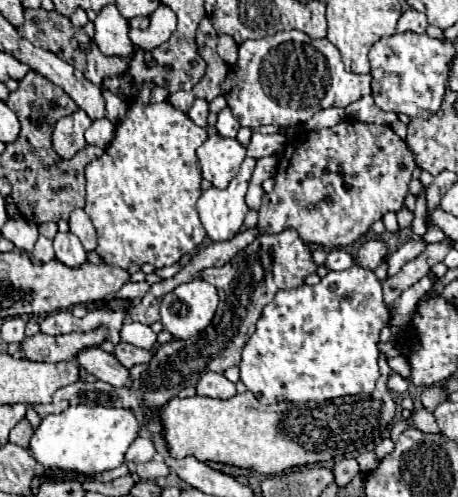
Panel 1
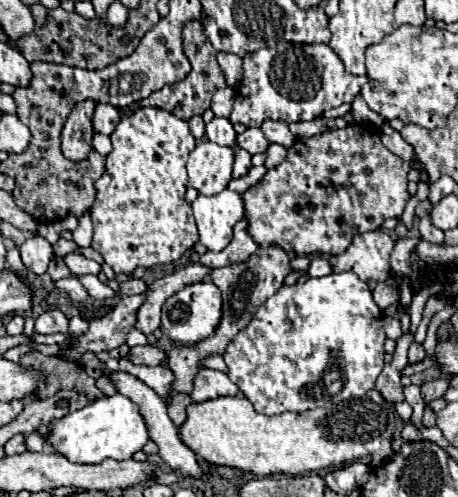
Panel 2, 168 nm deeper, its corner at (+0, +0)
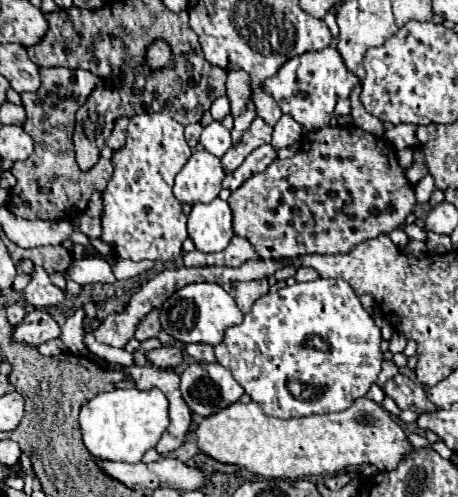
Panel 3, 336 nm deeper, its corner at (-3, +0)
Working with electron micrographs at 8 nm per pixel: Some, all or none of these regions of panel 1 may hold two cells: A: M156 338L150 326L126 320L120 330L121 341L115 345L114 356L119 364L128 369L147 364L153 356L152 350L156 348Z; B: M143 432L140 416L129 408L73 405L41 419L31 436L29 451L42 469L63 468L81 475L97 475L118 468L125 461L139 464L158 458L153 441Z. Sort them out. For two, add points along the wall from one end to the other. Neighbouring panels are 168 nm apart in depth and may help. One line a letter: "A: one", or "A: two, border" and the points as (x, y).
A: two, border (121, 341), (136, 346), (151, 350)
B: two, border (142, 432), (128, 446), (124, 454), (125, 460)

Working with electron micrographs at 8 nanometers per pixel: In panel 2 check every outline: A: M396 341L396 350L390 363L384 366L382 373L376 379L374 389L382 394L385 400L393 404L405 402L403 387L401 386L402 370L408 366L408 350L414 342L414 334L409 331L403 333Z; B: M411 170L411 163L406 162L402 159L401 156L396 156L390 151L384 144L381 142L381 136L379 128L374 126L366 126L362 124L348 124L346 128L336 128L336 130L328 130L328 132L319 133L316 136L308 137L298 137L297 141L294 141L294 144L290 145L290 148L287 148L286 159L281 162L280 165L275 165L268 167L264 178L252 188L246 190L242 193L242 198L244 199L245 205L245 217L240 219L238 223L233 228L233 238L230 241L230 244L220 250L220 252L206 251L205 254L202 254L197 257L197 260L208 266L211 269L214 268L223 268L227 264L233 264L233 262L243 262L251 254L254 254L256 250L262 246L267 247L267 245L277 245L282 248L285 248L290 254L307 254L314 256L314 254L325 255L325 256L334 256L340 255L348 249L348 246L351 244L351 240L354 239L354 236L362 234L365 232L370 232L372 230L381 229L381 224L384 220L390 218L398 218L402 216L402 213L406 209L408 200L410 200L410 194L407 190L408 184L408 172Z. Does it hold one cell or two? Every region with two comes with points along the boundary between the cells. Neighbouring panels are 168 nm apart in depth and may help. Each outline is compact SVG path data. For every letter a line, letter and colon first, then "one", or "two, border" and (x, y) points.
A: one
B: two, border (245, 216), (247, 219), (247, 231), (259, 246)

